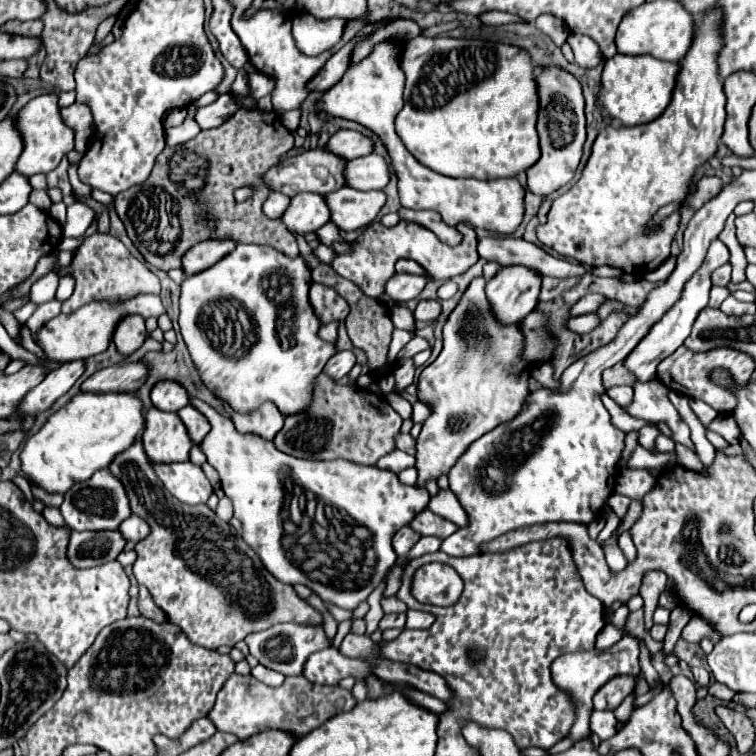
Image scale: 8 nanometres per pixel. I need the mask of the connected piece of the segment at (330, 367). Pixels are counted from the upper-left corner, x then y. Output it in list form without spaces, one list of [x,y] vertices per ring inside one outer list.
[[[338,351],[324,367],[324,373],[330,375],[334,381],[340,381],[350,373],[350,369],[356,365],[356,357],[352,351]]]

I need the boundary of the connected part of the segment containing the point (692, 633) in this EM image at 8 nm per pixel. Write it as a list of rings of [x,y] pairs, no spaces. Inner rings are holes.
[[[693,616],[688,624],[683,628],[681,632],[681,636],[687,642],[700,642],[704,638],[709,638],[714,644],[716,644],[719,640],[721,635],[712,630],[712,628],[705,623],[698,616]]]

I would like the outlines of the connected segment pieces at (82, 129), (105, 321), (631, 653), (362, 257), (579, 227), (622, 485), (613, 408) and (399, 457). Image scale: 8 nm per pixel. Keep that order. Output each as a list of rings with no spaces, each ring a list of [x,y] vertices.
[[[74,103],[66,109],[62,109],[62,117],[66,121],[66,125],[70,125],[76,131],[76,151],[84,153],[88,149],[88,141],[92,139],[94,133],[94,119],[90,113],[90,107]]]
[[[142,293],[132,299],[126,299],[122,303],[108,303],[108,301],[96,301],[88,303],[82,309],[78,309],[72,315],[58,315],[52,321],[48,321],[40,331],[38,331],[38,343],[46,351],[46,355],[52,361],[74,361],[74,359],[88,359],[94,355],[88,353],[104,353],[112,341],[116,325],[128,317],[128,315],[140,315],[144,319],[148,317],[160,317],[164,313],[164,305],[158,295]]]
[[[626,635],[622,637],[618,643],[614,643],[612,647],[600,651],[600,649],[592,649],[592,651],[582,651],[582,653],[566,653],[562,657],[558,657],[552,663],[552,679],[554,683],[562,689],[562,691],[570,691],[572,697],[576,697],[576,723],[570,729],[570,739],[578,741],[582,739],[582,735],[588,735],[588,723],[590,723],[590,713],[592,713],[592,697],[594,693],[612,677],[616,675],[638,675],[640,673],[640,665],[638,665],[638,655],[640,655],[640,643],[636,637]]]
[[[400,221],[396,227],[384,227],[382,223],[372,223],[366,227],[366,231],[356,241],[350,243],[348,253],[334,257],[332,267],[336,273],[354,281],[368,297],[374,297],[374,299],[378,299],[384,293],[384,283],[394,273],[394,263],[398,259],[412,259],[426,271],[426,275],[430,279],[446,281],[454,275],[464,273],[468,267],[472,267],[478,261],[474,229],[466,223],[458,223],[456,229],[464,235],[464,239],[460,245],[448,247],[432,231],[428,231],[416,223]]]
[[[710,9],[700,25],[698,35],[686,53],[686,57],[680,61],[680,75],[678,83],[672,95],[672,101],[668,109],[652,123],[636,125],[636,127],[612,127],[600,131],[600,135],[594,141],[592,155],[582,171],[582,177],[578,183],[564,195],[560,195],[548,213],[546,225],[538,227],[538,239],[546,247],[558,251],[562,257],[572,257],[588,267],[600,267],[610,265],[624,273],[632,275],[644,275],[660,267],[670,257],[670,245],[680,225],[680,211],[674,211],[672,217],[668,217],[658,233],[644,233],[646,223],[652,219],[652,215],[668,205],[668,203],[684,203],[694,173],[708,163],[716,151],[718,141],[722,137],[724,119],[726,119],[726,97],[722,91],[722,83],[718,79],[718,49],[722,47],[722,31],[720,29],[722,13],[718,9]]]
[[[646,469],[620,471],[616,479],[616,493],[622,493],[632,501],[640,501],[654,487],[654,483],[656,479]]]
[[[602,395],[602,403],[604,403],[604,407],[608,409],[608,413],[610,413],[610,417],[612,417],[612,423],[618,427],[618,429],[622,429],[622,431],[638,431],[638,429],[642,429],[644,425],[646,425],[646,421],[642,421],[642,419],[636,419],[636,417],[630,417],[628,413],[624,413],[608,395]]]
[[[392,451],[390,455],[384,455],[378,463],[376,463],[376,467],[380,467],[380,469],[388,469],[388,471],[392,471],[392,473],[400,473],[402,469],[406,469],[406,467],[412,467],[414,465],[414,457],[412,455],[406,455],[404,451]]]

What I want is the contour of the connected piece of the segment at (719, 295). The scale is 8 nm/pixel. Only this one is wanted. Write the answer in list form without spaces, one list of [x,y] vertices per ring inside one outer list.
[[[712,287],[708,307],[720,307],[720,303],[722,303],[728,295],[730,295],[730,293],[728,293],[728,289],[726,289],[726,287]]]

